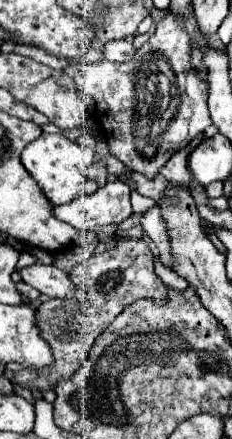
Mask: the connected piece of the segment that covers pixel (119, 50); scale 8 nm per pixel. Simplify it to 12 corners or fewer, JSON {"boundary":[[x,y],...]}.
{"boundary":[[112,40],[104,46],[110,62],[130,62],[134,46],[126,40]]}

